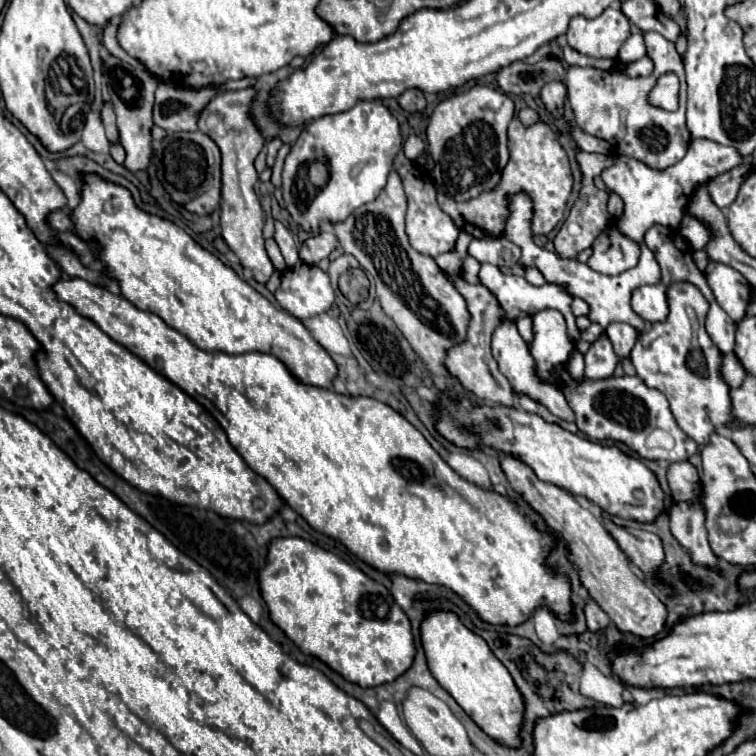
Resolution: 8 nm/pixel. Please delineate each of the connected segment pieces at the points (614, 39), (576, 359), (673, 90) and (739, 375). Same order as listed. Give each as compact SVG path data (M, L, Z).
M608 7L596 19L574 17L570 21L566 41L572 49L590 57L616 59L620 45L630 35L628 17L614 7Z
M574 349L574 353L568 359L568 373L576 381L582 381L584 379L584 357L576 349Z
M678 81L664 83L664 87L654 87L648 93L648 103L652 103L652 107L676 111L676 107L678 107Z
M734 353L722 357L722 377L730 387L740 387L740 383L744 381L746 371Z

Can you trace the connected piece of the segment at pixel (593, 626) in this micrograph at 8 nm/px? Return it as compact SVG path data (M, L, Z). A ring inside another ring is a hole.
M588 601L588 605L584 607L584 613L586 613L586 623L588 623L588 629L592 633L598 633L602 629L608 627L608 617L606 613L594 603L594 601Z

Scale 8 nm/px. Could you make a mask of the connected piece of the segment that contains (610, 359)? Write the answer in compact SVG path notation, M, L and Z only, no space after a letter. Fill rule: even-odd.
M600 337L596 343L590 345L586 353L586 377L588 379L608 379L612 377L614 369L618 365L618 355L612 349L612 343L608 337Z

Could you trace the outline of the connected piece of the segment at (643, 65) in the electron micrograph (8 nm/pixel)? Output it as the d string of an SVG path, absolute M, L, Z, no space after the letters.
M644 57L644 59L638 59L634 63L628 63L622 69L622 73L628 75L628 77L648 77L648 75L652 75L652 71L654 71L654 63L652 63L650 57Z

